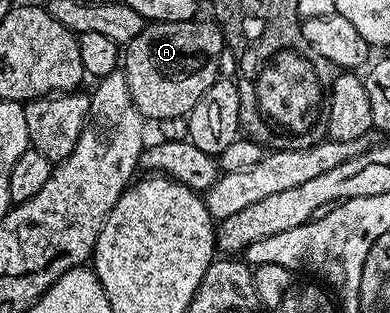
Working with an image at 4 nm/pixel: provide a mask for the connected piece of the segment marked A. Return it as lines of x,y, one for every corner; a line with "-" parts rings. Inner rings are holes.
193,19
182,23
154,21
145,24
144,30
123,50
122,72
128,90
141,117
149,122
158,123
171,117
187,117
198,99
202,99
204,92
217,80
216,64
220,61
220,52
225,52
226,37
219,25
211,20
200,20

